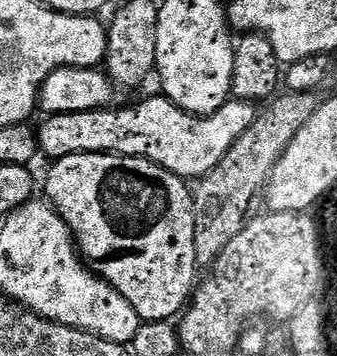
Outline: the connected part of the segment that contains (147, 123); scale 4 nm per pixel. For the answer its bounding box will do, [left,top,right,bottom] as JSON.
[37,96,256,180]

